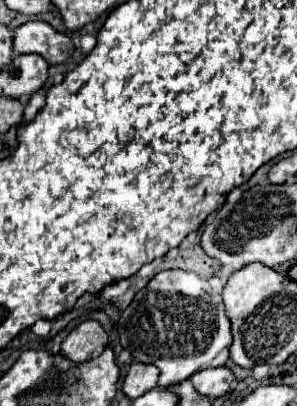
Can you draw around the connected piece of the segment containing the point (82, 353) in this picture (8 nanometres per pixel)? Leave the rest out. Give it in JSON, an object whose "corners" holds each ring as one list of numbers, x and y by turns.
{"corners":[[88,320,68,334,68,338,60,344,60,354,76,364,82,364,100,356,106,344,108,334,104,328,96,320]]}

